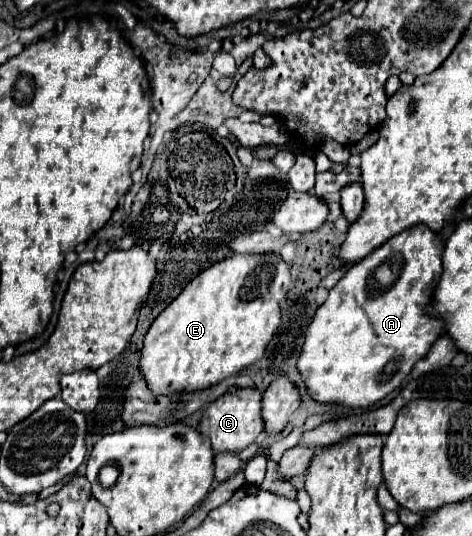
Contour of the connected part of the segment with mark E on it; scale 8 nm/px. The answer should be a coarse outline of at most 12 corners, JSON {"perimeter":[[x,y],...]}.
{"perimeter":[[235,253],[159,313],[139,367],[157,395],[259,361],[293,281]]}

